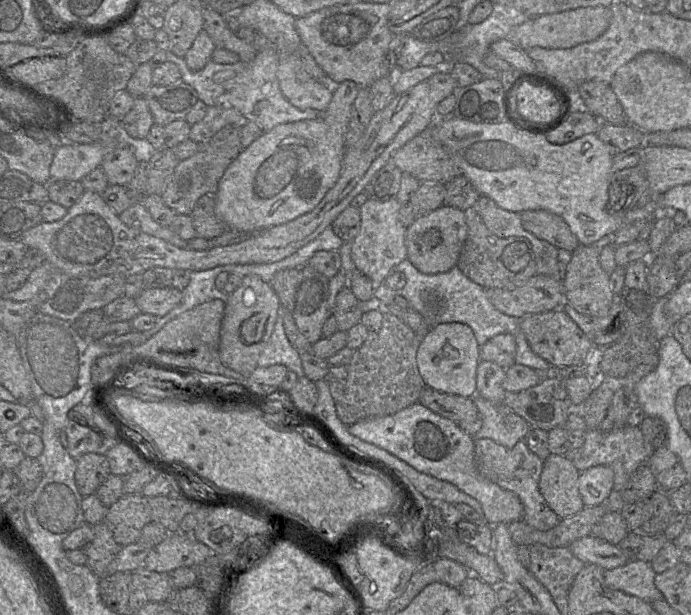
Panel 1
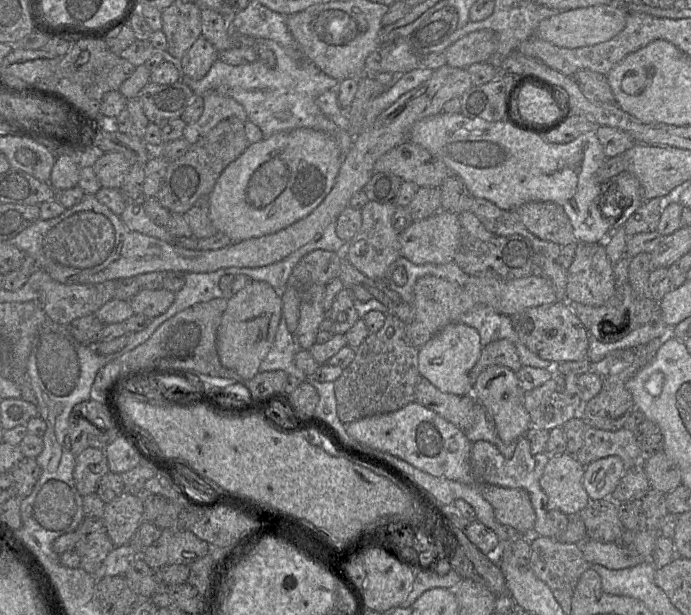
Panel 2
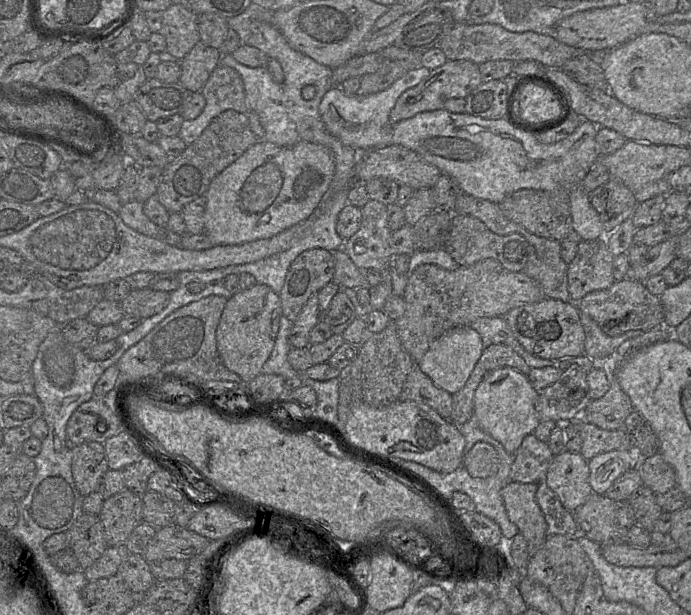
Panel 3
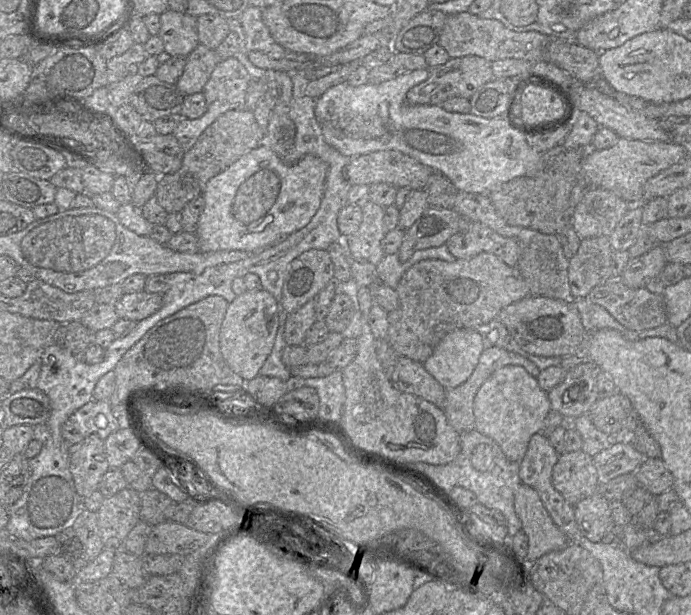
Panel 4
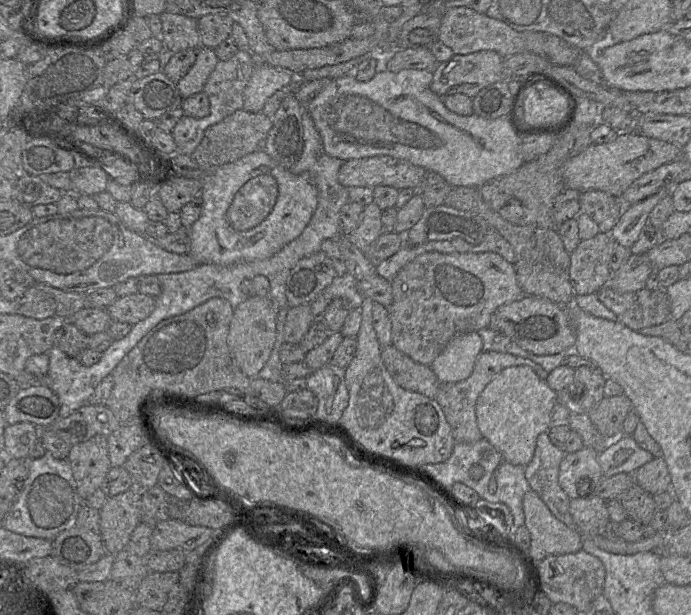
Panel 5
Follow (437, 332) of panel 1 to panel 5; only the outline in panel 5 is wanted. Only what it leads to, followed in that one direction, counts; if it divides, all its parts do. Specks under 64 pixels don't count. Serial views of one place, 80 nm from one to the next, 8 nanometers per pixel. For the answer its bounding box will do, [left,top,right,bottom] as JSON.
[430,332,482,383]

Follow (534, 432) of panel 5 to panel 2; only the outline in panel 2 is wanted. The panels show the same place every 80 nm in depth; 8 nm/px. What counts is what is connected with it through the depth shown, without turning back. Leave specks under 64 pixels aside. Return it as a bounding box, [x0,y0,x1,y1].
[472,366,531,443]

